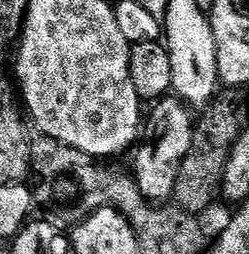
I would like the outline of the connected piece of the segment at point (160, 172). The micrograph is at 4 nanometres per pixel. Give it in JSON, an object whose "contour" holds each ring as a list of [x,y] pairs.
{"contour":[[[175,95],[161,97],[149,109],[152,110],[149,113],[147,110],[146,120],[142,125],[142,136],[134,149],[136,158],[132,161],[130,173],[146,201],[168,203],[173,200],[176,193],[176,183],[179,181],[179,168],[182,167],[182,161],[192,149],[194,117],[193,114],[188,114],[191,113],[189,106]]]}

